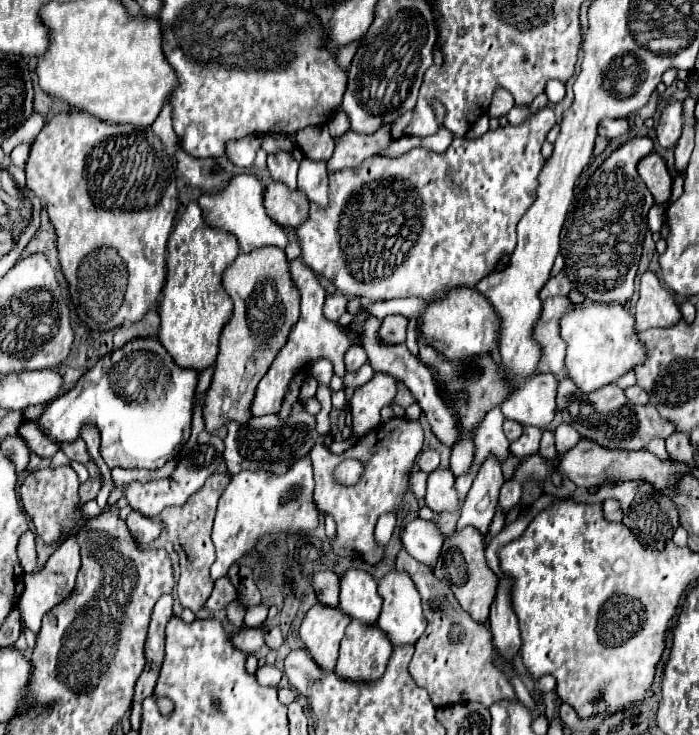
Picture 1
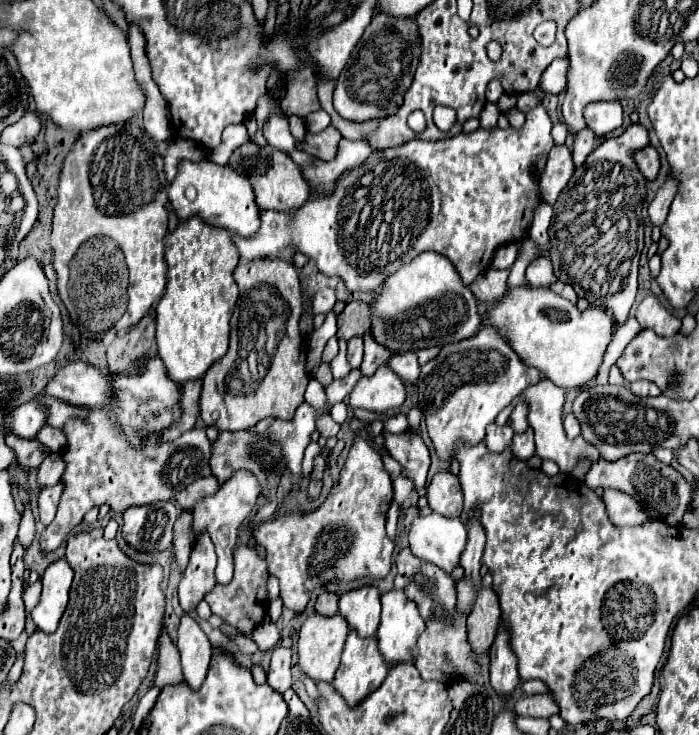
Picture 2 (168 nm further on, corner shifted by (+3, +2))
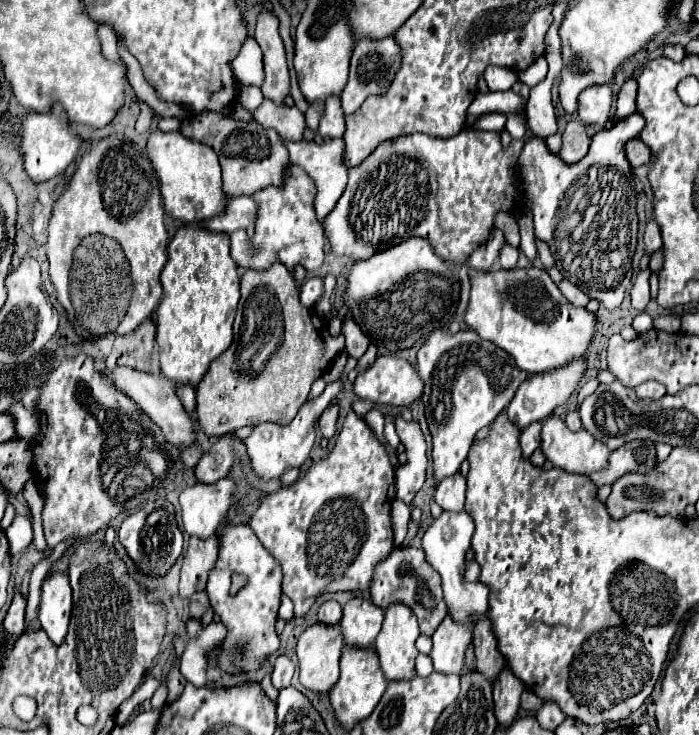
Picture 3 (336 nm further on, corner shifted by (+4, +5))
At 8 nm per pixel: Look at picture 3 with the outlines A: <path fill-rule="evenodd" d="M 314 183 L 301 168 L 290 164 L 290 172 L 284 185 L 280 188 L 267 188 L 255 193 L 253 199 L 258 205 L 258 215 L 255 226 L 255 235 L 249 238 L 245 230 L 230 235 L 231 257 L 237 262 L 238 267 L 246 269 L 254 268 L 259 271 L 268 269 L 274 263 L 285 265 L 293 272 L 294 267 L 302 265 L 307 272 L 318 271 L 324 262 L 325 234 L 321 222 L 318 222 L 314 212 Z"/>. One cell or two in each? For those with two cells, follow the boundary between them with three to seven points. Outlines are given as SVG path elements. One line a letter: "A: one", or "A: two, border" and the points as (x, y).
A: one

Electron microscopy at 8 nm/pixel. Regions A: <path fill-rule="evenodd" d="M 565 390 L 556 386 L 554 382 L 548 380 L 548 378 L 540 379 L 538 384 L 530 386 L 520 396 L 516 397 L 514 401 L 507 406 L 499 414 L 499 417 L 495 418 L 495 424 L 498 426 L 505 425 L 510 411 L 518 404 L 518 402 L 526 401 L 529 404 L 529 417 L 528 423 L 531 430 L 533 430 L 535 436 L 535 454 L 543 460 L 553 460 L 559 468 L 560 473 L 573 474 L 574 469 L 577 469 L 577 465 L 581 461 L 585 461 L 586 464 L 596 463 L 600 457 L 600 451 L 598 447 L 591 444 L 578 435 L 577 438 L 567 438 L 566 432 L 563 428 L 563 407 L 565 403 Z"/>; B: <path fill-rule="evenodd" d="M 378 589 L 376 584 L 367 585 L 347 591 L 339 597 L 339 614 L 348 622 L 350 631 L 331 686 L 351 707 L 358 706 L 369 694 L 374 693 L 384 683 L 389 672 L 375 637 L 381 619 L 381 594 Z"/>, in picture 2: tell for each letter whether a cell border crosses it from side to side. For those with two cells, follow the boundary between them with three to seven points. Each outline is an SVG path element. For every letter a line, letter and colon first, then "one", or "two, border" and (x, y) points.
A: one
B: two, border (350, 629), (353, 629), (362, 637), (374, 637)

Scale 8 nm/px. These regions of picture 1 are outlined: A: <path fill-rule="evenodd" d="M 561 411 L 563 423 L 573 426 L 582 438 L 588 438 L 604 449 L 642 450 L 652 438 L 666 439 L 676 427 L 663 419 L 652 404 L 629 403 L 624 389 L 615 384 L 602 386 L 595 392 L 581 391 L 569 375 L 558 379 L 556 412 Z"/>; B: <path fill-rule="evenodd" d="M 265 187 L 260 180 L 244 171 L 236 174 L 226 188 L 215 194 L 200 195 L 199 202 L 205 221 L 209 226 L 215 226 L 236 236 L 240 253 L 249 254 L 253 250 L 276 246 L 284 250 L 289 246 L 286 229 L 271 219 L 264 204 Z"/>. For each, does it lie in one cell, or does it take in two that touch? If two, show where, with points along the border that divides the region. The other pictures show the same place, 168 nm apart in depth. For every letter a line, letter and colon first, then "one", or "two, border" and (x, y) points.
A: one
B: one

